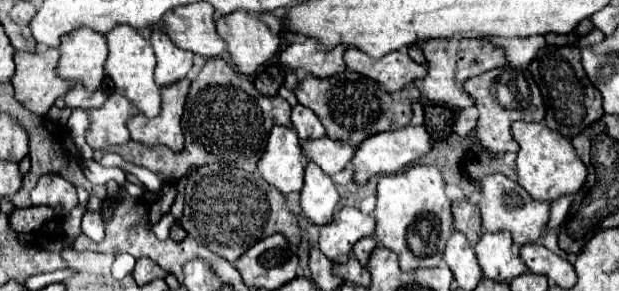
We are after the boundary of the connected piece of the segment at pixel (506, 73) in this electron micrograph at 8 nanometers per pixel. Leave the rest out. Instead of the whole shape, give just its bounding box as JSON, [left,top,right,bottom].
[463,68,545,156]

